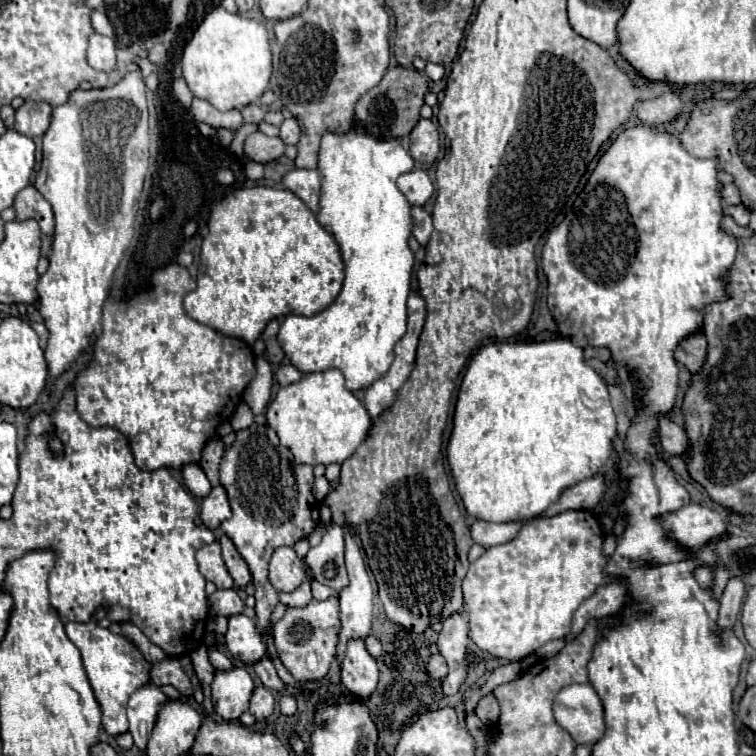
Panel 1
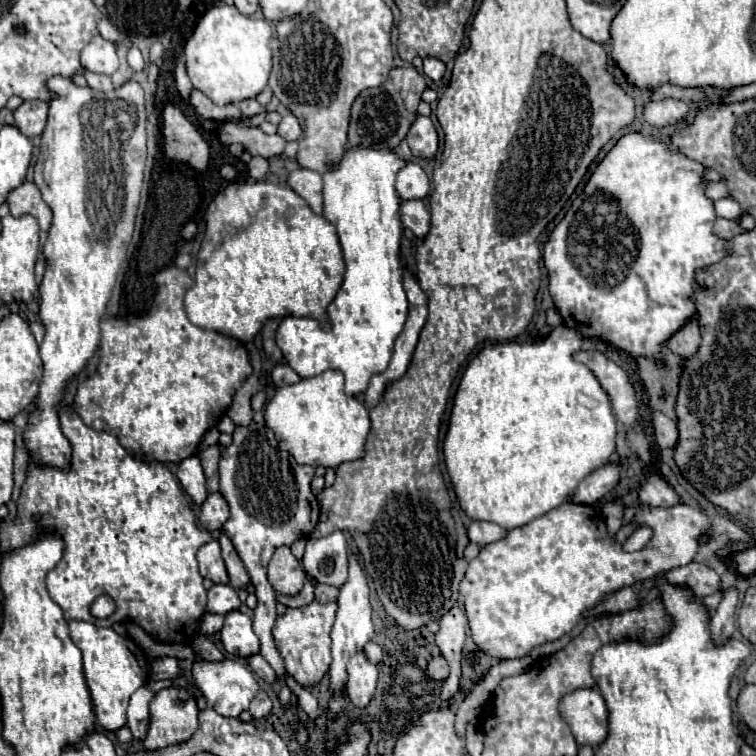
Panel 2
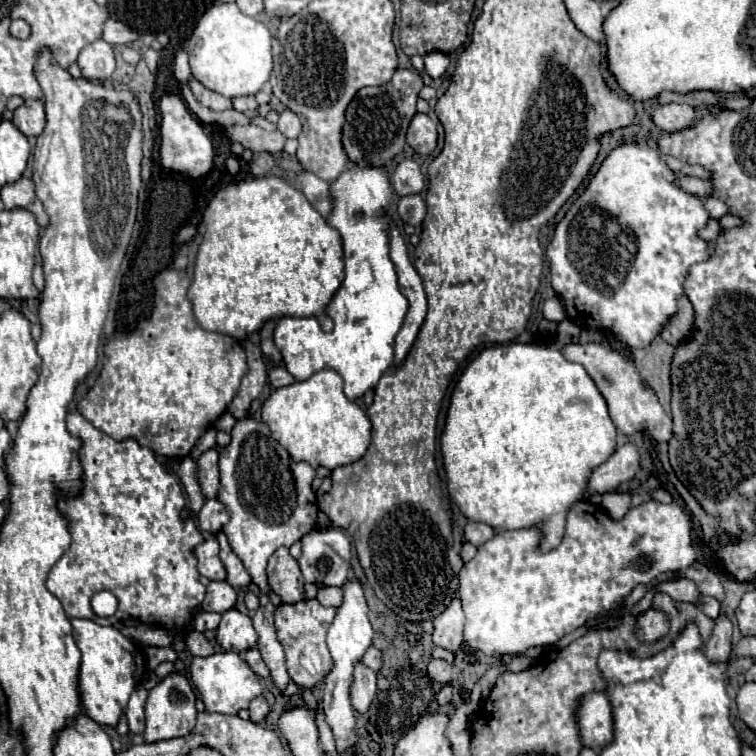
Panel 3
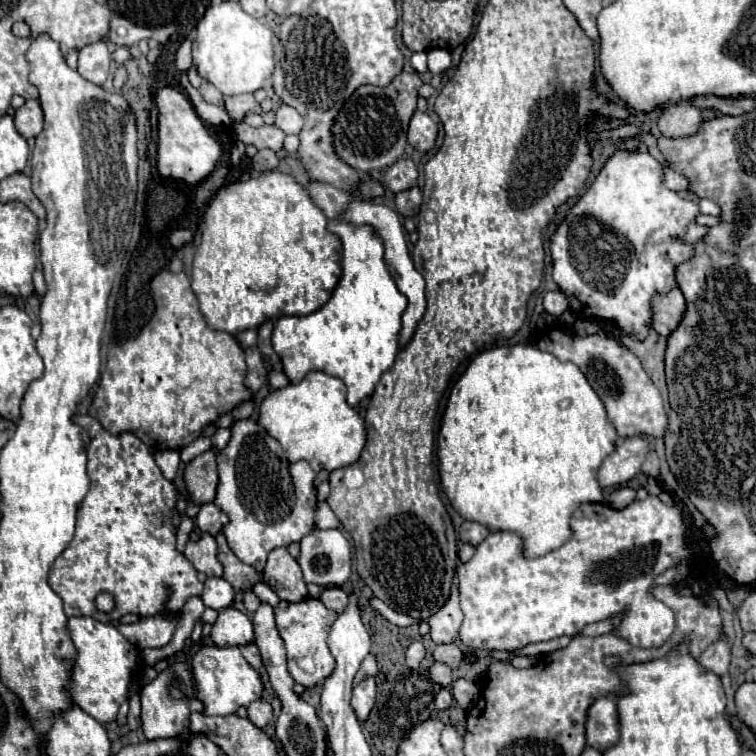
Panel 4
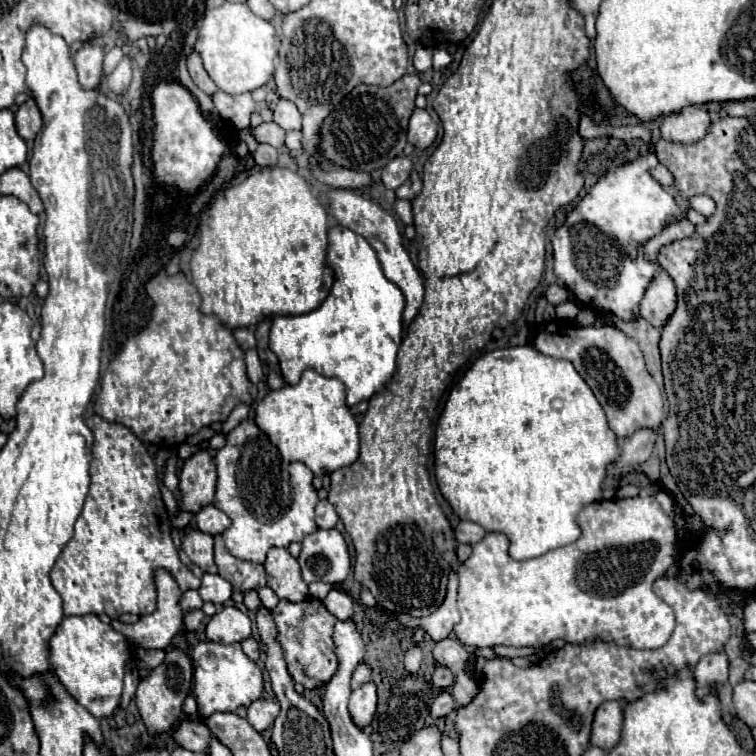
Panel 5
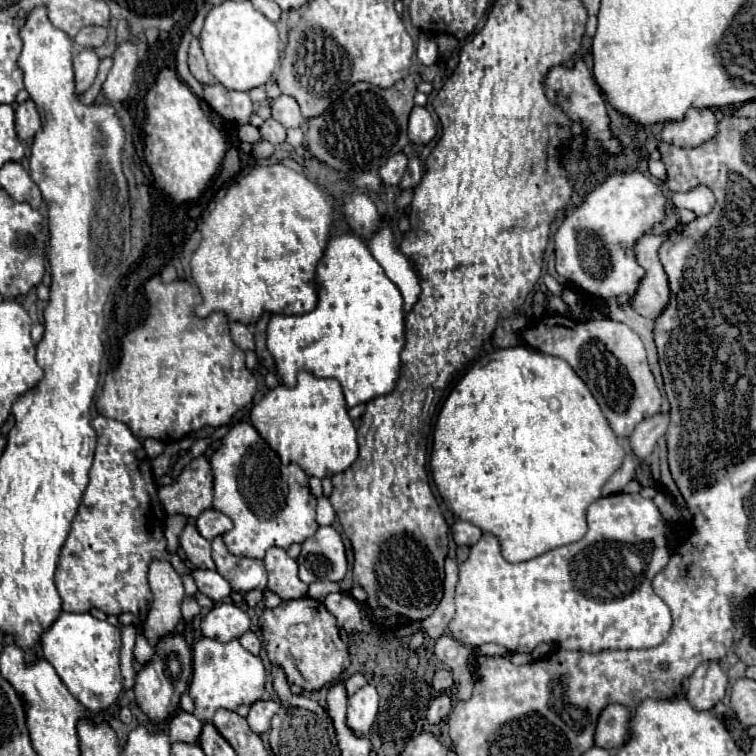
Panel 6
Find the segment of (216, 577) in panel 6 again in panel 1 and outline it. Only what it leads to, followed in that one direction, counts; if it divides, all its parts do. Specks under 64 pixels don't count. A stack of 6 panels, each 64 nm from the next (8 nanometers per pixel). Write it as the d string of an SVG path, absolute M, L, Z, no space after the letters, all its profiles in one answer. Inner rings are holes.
M232 588L216 590L214 594L208 596L208 602L210 602L210 612L218 616L234 616L244 610L244 602Z

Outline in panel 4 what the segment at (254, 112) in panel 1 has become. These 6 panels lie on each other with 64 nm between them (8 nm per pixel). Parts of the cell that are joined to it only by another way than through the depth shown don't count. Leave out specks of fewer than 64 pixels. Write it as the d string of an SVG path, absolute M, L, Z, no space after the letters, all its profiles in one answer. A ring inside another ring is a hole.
M240 94L240 96L224 96L224 110L234 122L242 122L248 112L256 110L256 100L252 94Z

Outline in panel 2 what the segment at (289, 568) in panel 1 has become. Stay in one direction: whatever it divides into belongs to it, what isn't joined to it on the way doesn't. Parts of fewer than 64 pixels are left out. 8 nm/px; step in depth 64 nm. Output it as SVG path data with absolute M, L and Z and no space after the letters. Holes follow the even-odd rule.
M282 546L274 552L268 564L268 580L278 594L296 596L302 590L306 574L288 546Z

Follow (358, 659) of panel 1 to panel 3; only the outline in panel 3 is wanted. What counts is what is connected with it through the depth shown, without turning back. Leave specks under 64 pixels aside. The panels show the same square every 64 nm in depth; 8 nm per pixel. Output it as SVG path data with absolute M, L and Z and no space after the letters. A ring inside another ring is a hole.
M358 664L354 670L354 682L352 682L352 706L356 712L364 714L370 708L372 698L376 696L376 672L366 668L364 664Z

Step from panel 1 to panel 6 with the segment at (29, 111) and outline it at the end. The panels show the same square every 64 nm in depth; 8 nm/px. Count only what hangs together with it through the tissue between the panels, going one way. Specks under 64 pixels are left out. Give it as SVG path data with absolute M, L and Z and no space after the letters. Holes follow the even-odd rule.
M30 98L16 108L16 134L20 140L34 138L34 134L40 130L40 124L40 114Z

